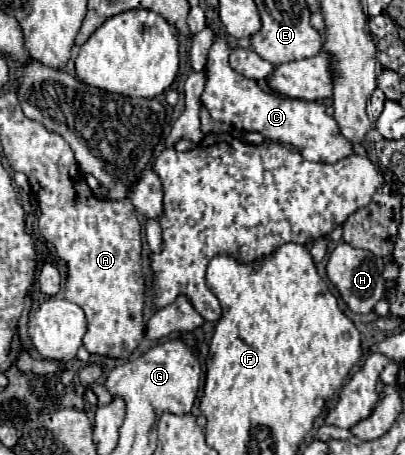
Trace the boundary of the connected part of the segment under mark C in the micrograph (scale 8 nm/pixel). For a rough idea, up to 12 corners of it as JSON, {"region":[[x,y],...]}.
{"region":[[215,33],[201,105],[215,121],[295,147],[353,153],[321,101],[263,89],[229,65]]}

